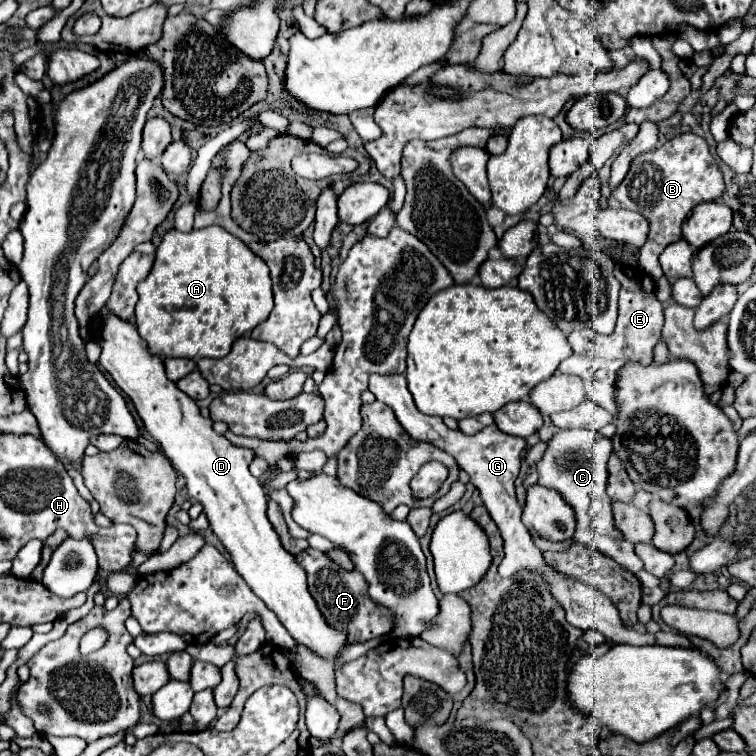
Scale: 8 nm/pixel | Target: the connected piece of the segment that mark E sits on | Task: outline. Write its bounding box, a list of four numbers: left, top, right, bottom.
[552,264,664,418]

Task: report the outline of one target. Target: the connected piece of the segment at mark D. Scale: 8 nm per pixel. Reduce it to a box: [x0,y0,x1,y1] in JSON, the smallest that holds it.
[98,316,348,662]

